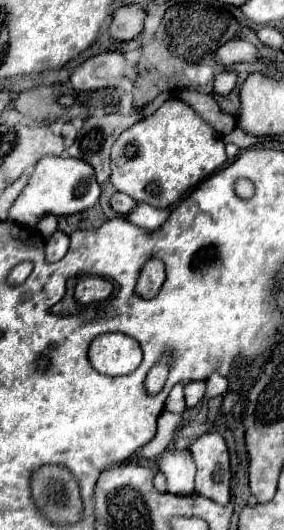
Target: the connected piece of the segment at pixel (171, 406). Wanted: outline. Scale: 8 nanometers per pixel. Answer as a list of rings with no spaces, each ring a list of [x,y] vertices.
[[[175,384],[173,390],[169,392],[165,406],[165,412],[173,412],[173,414],[181,414],[185,410],[185,400],[183,400],[183,384]]]

